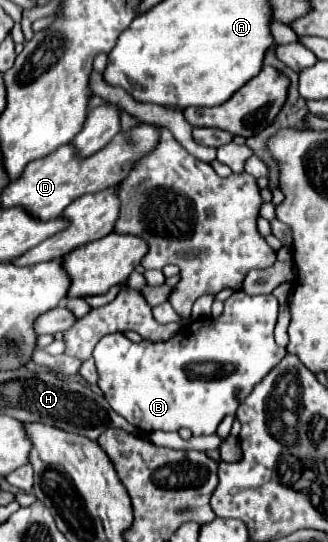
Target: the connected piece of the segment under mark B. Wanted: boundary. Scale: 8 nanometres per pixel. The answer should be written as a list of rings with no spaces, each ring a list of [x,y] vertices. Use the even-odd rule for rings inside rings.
[[[234,292],[224,306],[224,312],[218,318],[204,318],[194,320],[188,326],[180,328],[180,332],[166,342],[130,342],[124,334],[108,334],[104,336],[96,348],[94,348],[94,362],[98,372],[98,386],[104,392],[104,398],[116,410],[120,416],[124,416],[130,424],[140,428],[142,432],[154,432],[154,430],[180,430],[190,428],[194,436],[214,434],[218,424],[226,414],[236,414],[236,408],[248,392],[286,356],[286,350],[280,348],[274,342],[274,326],[278,316],[278,300],[272,294],[262,296],[246,296],[244,292]],[[218,342],[230,342],[234,346],[230,348],[218,348]],[[200,362],[216,362],[220,366],[232,366],[230,374],[204,380],[204,378],[192,378],[188,380],[188,366],[200,364]]]

